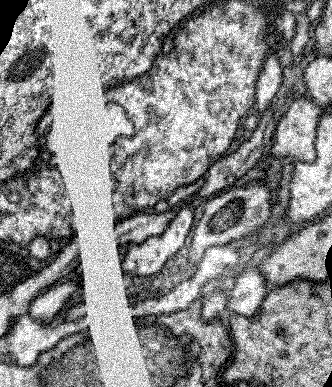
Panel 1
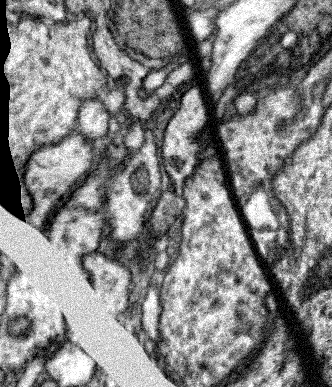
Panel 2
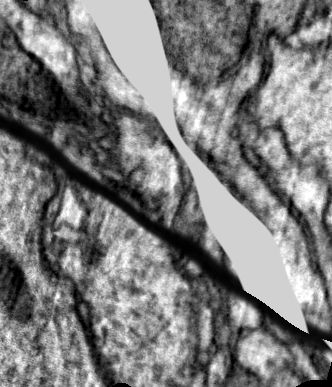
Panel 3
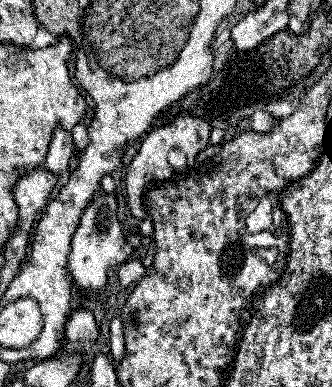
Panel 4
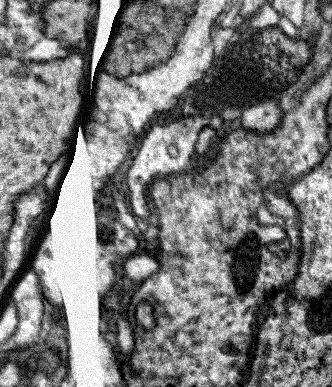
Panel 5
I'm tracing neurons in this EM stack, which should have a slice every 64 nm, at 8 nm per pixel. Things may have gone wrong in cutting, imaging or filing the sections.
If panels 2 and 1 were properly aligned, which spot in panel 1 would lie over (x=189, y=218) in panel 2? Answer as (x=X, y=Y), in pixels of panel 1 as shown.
(x=218, y=149)

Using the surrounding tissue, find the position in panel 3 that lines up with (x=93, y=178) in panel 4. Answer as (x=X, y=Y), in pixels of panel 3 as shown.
(x=241, y=187)

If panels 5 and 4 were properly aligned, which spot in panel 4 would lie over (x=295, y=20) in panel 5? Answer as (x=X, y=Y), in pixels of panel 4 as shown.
(x=301, y=24)

